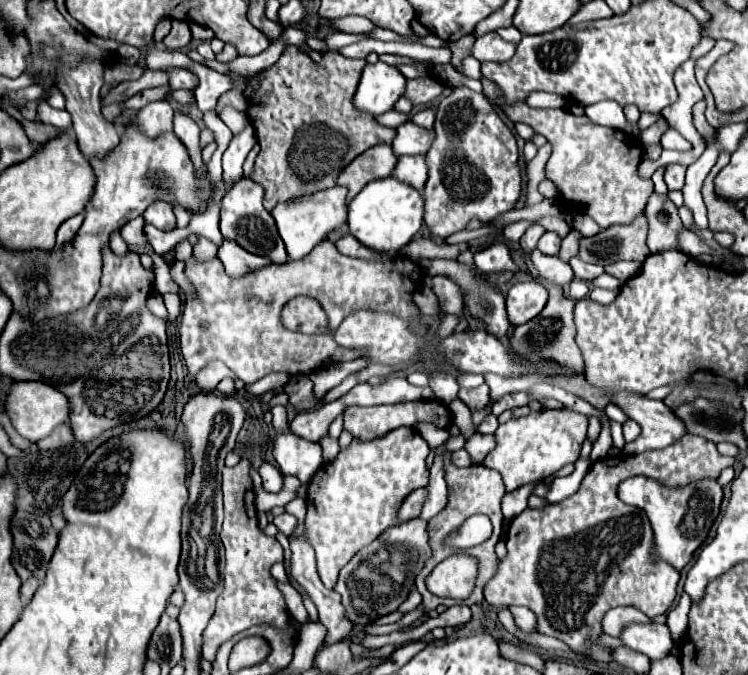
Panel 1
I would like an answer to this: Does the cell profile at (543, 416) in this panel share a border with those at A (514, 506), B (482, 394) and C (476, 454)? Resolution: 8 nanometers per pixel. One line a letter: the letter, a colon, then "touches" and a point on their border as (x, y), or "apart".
A: touches (525, 484)
B: apart
C: touches (490, 449)

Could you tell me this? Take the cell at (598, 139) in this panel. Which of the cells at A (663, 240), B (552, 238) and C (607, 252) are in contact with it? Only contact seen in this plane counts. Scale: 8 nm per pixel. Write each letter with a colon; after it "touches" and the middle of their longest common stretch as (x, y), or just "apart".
A: touches (647, 200)
B: apart
C: touches (626, 223)

